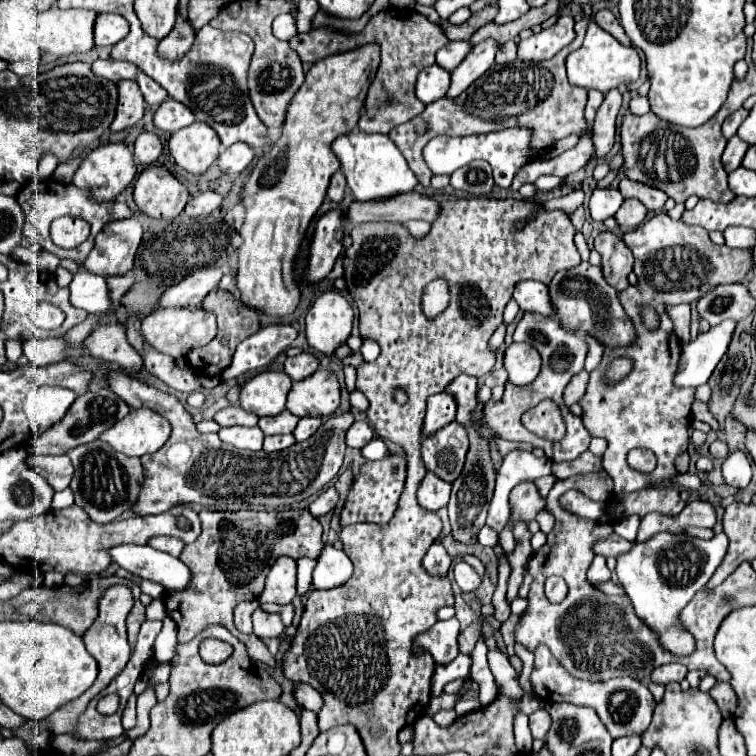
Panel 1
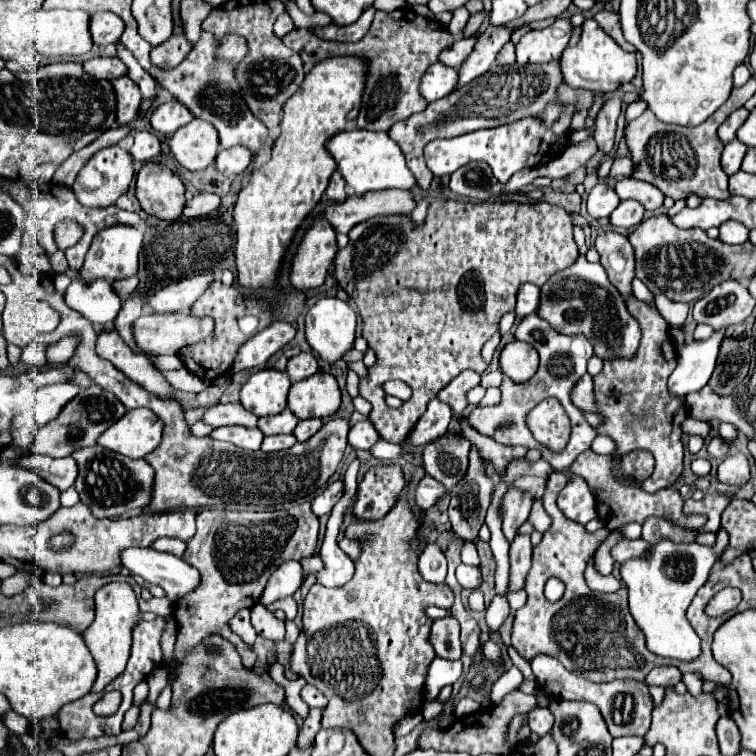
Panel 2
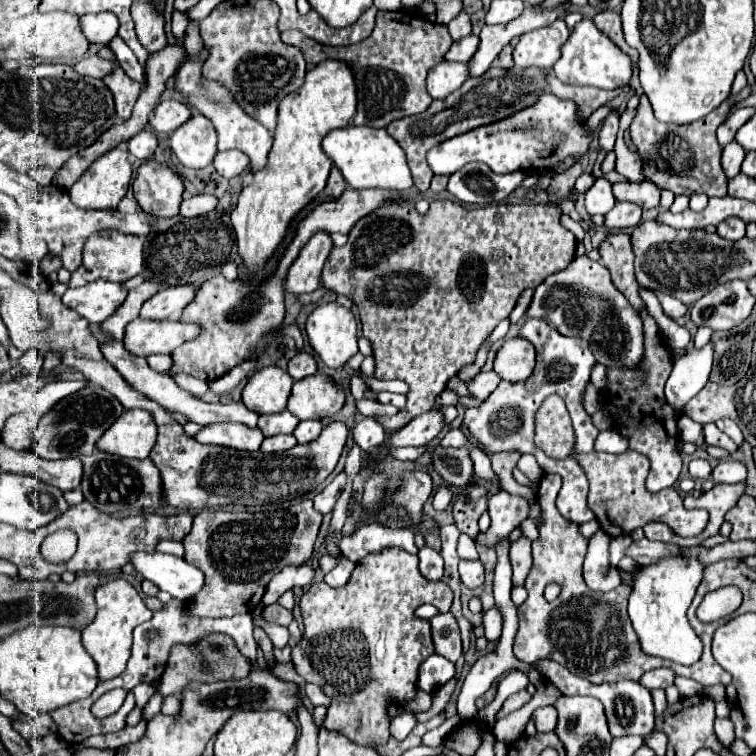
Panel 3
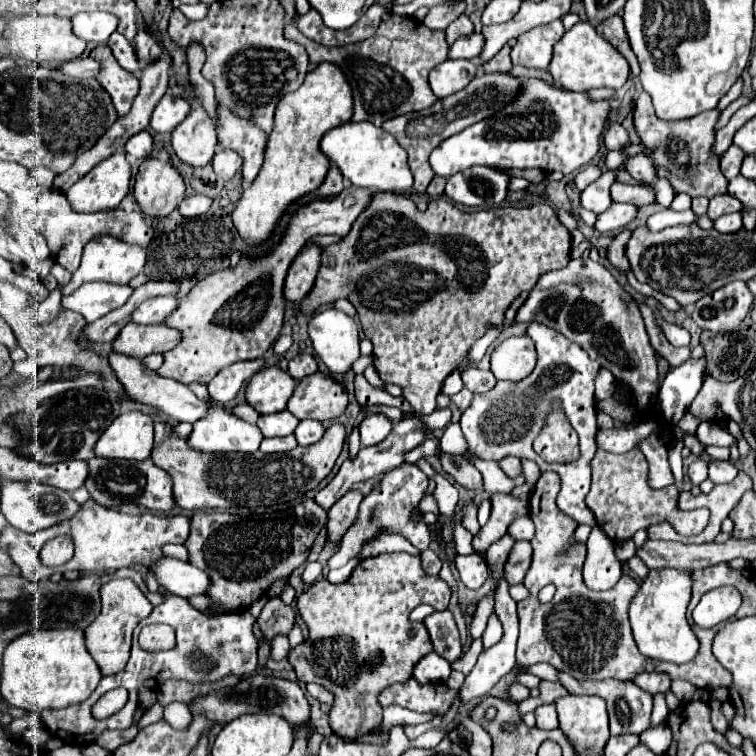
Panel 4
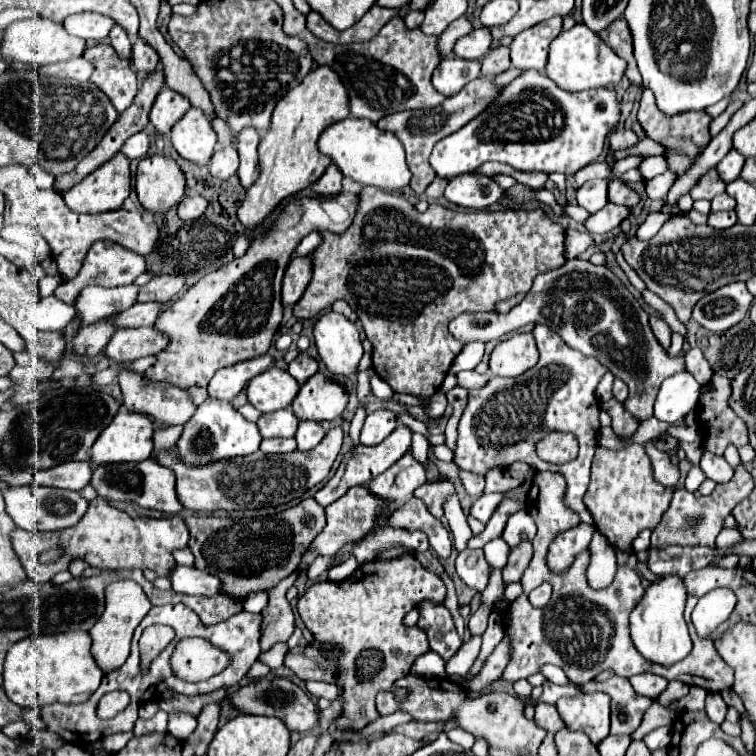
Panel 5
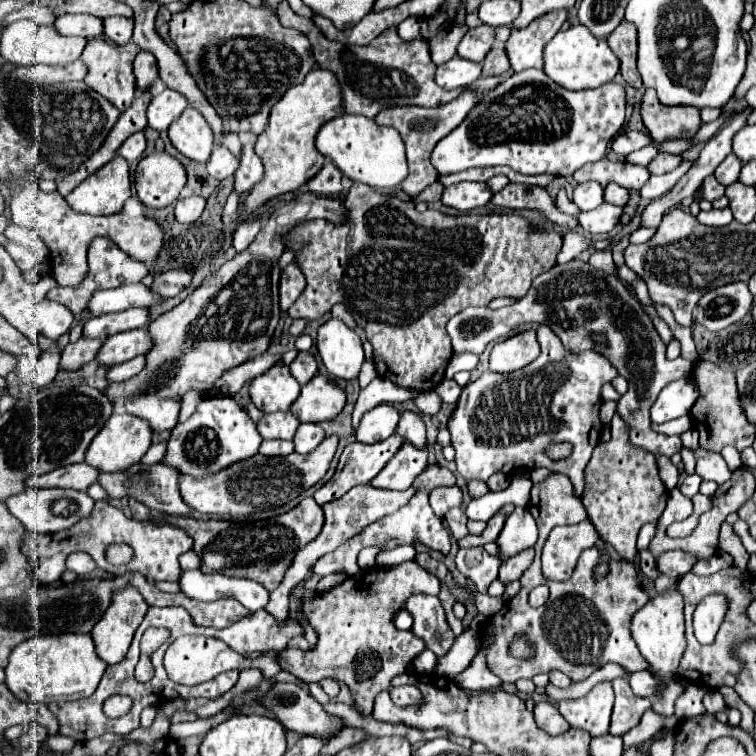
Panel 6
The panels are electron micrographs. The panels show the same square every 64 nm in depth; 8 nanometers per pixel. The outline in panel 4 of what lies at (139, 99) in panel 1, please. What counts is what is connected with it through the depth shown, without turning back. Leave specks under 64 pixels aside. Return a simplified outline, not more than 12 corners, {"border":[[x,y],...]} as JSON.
{"border":[[102,44],[90,52],[102,62],[98,82],[119,117],[130,112],[138,78],[126,72]]}

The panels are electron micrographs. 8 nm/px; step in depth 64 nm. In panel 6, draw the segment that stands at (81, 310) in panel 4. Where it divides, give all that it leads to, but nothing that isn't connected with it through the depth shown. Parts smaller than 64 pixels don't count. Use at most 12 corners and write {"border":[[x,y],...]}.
{"border":[[144,284],[96,290],[86,310],[90,316],[152,308],[162,302]]}

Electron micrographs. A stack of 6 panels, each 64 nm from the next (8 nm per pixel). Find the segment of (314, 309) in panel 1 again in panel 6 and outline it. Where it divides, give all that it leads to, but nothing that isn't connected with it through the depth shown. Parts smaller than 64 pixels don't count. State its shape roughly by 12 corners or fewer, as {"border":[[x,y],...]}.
{"border":[[342,320],[318,328],[316,346],[332,376],[352,380],[362,340]]}

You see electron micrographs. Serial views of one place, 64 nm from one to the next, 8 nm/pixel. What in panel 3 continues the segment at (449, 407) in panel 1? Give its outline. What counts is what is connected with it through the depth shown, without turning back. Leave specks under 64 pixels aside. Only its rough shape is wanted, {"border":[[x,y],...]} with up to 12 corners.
{"border":[[440,406],[416,416],[384,446],[426,446],[446,426]]}

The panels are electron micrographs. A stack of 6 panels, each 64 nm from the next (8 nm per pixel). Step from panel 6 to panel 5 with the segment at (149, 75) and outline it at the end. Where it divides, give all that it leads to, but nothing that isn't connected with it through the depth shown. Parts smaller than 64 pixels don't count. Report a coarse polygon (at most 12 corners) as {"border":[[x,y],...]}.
{"border":[[136,38],[132,66],[138,72],[152,72],[160,62],[144,40]]}

